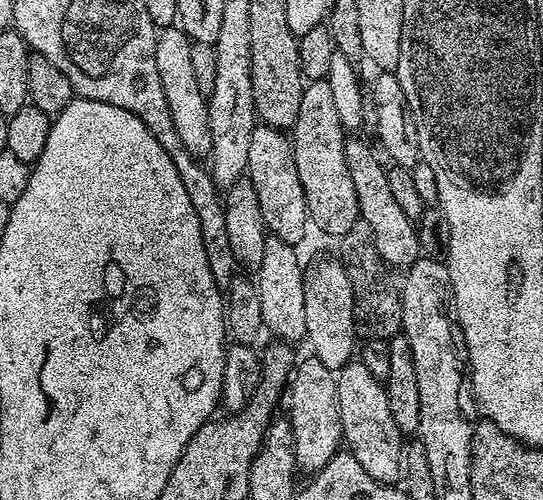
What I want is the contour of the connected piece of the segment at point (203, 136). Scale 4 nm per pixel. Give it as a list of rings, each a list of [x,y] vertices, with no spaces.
[[[160,29],[155,40],[155,59],[157,72],[161,75],[161,88],[165,88],[165,100],[169,104],[169,112],[173,116],[177,136],[181,136],[181,141],[190,154],[207,156],[211,153],[209,112],[207,98],[197,88],[197,79],[193,73],[193,64],[189,57],[191,43],[191,39],[183,33],[182,29]]]

